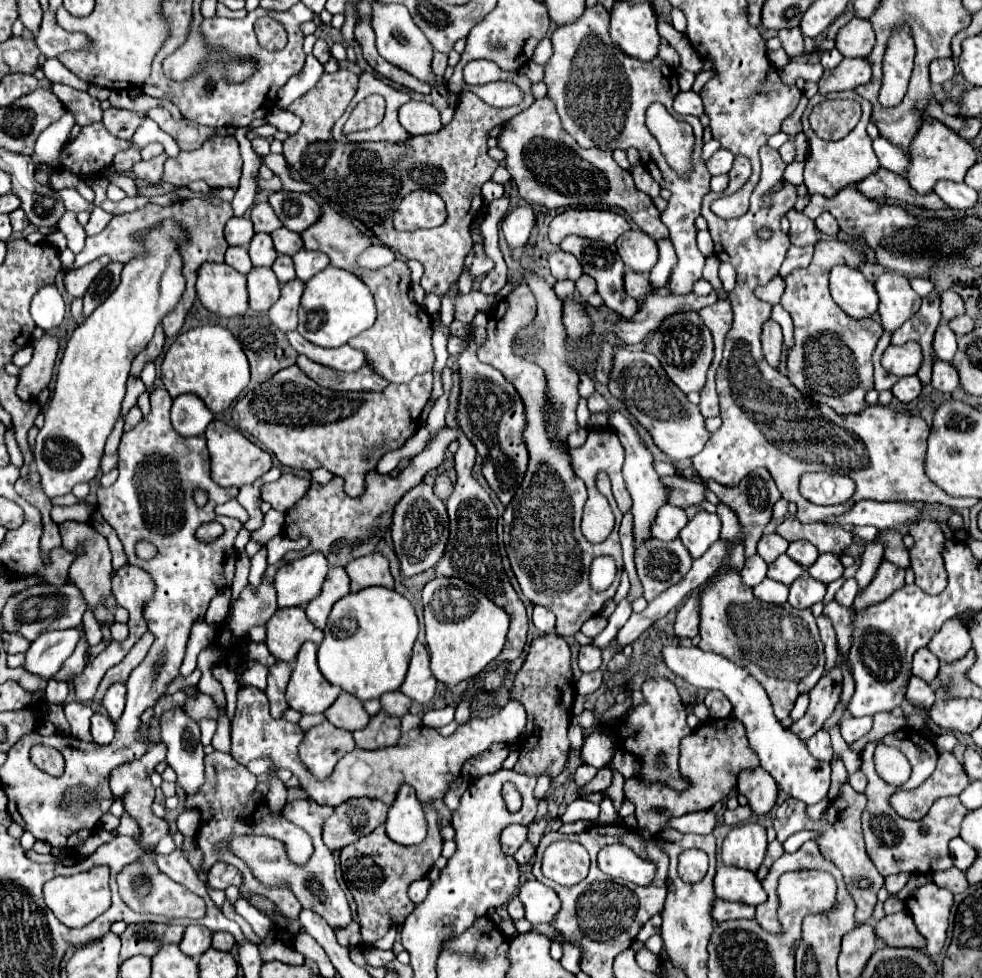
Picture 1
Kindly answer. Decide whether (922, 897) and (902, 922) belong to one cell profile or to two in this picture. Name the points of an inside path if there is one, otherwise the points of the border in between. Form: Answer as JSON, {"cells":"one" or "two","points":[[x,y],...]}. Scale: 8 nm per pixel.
{"cells":"two","points":[[906,909],[915,921],[917,930],[925,937],[926,948],[924,951]]}

